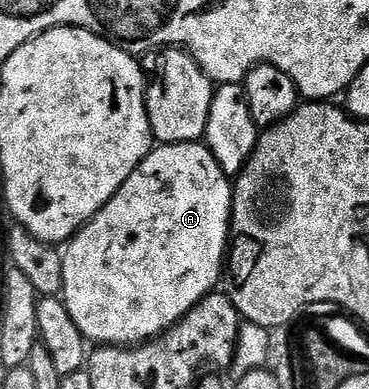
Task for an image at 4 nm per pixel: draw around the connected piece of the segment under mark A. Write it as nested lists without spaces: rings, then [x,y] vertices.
[[[202,143],[189,145],[163,145],[151,148],[150,154],[139,163],[136,171],[124,179],[120,191],[108,199],[108,203],[91,219],[85,227],[71,237],[64,249],[64,283],[61,300],[66,302],[68,315],[72,315],[72,323],[80,327],[82,336],[90,343],[101,343],[106,347],[133,347],[153,338],[162,336],[167,329],[173,329],[183,317],[196,308],[209,293],[215,292],[218,280],[223,280],[224,266],[228,261],[230,244],[230,216],[234,206],[234,187],[231,178],[222,170],[220,163],[213,157],[209,149]]]

